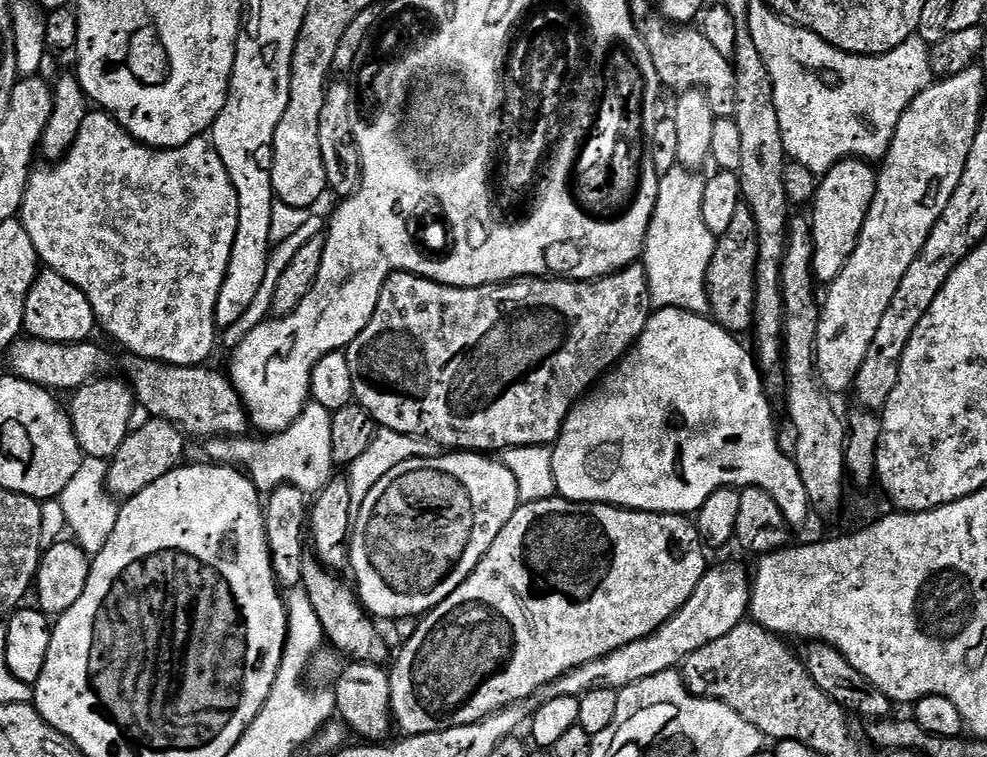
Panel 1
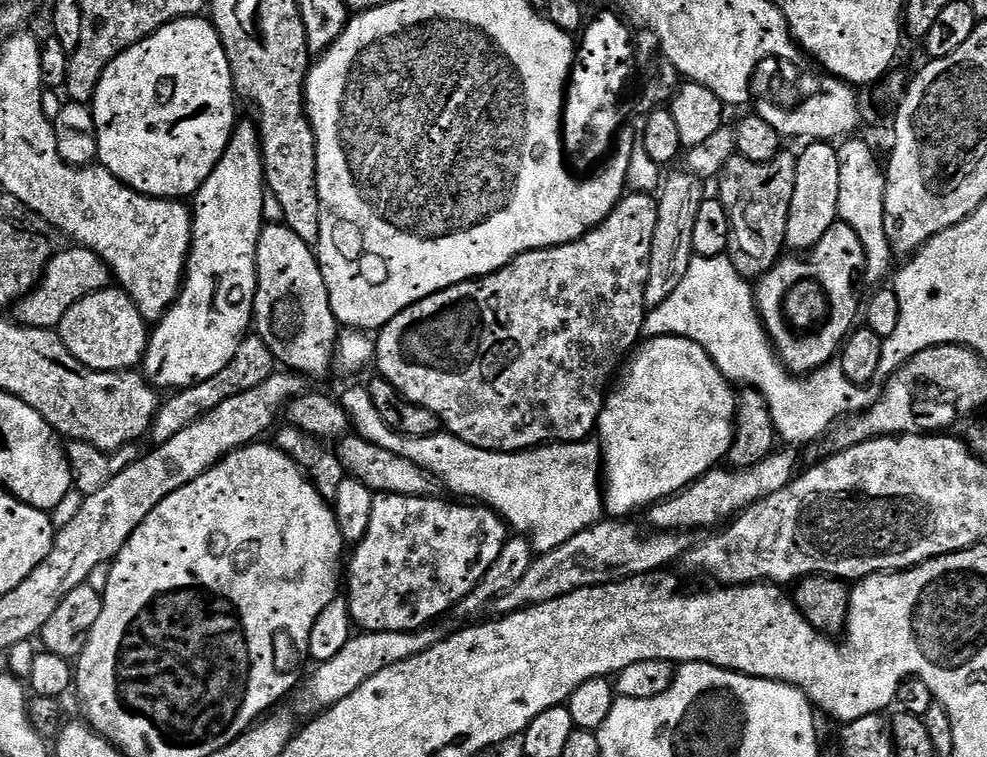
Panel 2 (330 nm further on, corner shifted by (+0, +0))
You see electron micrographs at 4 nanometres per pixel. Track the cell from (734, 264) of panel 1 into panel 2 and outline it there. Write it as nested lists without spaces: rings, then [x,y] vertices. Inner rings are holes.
[[[781,151],[770,162],[754,162],[734,155],[718,177],[718,199],[728,210],[732,234],[727,257],[745,280],[752,282],[777,267],[780,251],[785,251],[786,222],[790,214],[790,198],[794,198],[796,156]]]

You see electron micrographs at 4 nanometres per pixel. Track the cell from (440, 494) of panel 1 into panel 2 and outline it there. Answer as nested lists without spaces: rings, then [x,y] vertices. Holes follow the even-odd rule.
[[[389,492],[373,495],[370,526],[363,542],[355,545],[352,565],[346,568],[352,575],[350,607],[357,629],[364,632],[415,632],[429,627],[436,622],[432,620],[451,608],[453,611],[454,606],[465,600],[478,586],[486,570],[494,566],[498,554],[502,554],[502,546],[509,539],[510,532],[493,509],[468,502],[447,504],[436,499],[435,495],[395,496]]]

